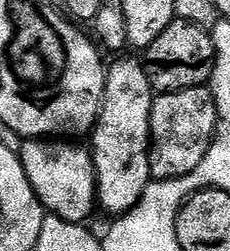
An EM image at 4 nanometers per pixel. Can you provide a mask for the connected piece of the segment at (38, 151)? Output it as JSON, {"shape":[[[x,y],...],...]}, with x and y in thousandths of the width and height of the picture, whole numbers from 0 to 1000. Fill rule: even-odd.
{"shape":[[[126,558],[109,586],[83,598],[91,661],[126,721],[126,753],[157,773],[165,809],[209,849],[252,853],[274,876],[339,892],[383,888],[404,837],[422,821],[422,685],[404,673],[404,622],[383,594],[352,574],[304,574],[283,558]]]}

